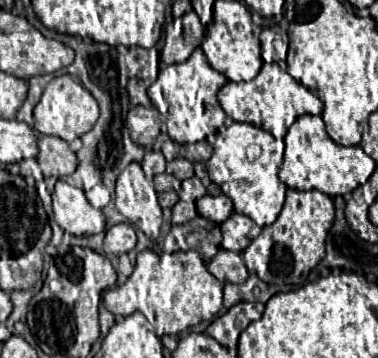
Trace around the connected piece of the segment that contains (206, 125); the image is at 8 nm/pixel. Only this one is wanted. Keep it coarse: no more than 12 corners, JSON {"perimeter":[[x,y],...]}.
{"perimeter":[[202,49],[148,89],[172,141],[224,125],[216,93],[228,79]]}

